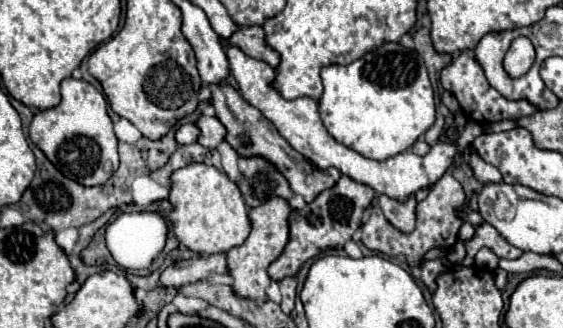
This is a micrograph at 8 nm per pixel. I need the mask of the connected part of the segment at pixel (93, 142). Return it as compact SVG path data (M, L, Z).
M66 78L60 84L60 92L62 100L58 106L36 112L28 136L64 176L84 186L100 186L118 168L116 136L108 116L106 98L92 84L74 78Z

